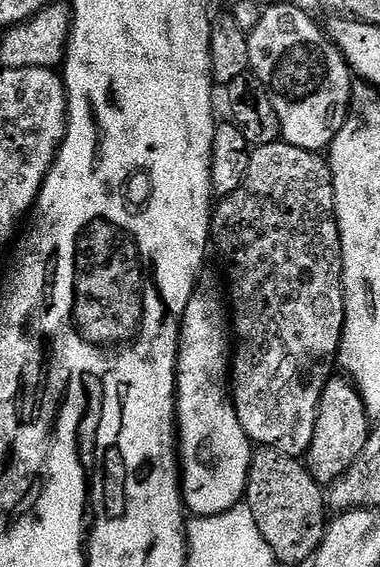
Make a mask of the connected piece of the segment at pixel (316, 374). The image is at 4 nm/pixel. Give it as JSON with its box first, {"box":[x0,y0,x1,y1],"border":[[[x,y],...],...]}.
{"box":[212,139,346,459],"border":[[[281,139],[281,140],[279,140],[279,141],[275,141],[275,142],[274,142],[274,143],[270,143],[270,144],[269,144],[269,145],[257,145],[257,146],[255,146],[255,148],[253,148],[253,149],[252,149],[252,158],[251,158],[251,159],[250,159],[250,167],[249,167],[249,168],[248,168],[248,177],[247,177],[247,178],[246,178],[246,180],[244,180],[244,188],[243,188],[243,189],[241,189],[241,190],[240,190],[240,192],[239,192],[239,193],[234,193],[234,194],[232,194],[232,196],[230,196],[230,197],[225,197],[225,198],[223,198],[223,200],[221,200],[221,201],[220,201],[220,202],[219,202],[219,204],[217,204],[217,205],[216,205],[216,206],[215,206],[215,209],[214,209],[214,216],[213,216],[213,219],[212,219],[212,232],[213,232],[213,234],[214,234],[214,245],[215,245],[215,248],[216,248],[216,245],[217,245],[217,247],[218,247],[218,248],[220,248],[220,253],[221,253],[221,255],[222,255],[222,256],[224,256],[224,257],[233,257],[233,259],[234,259],[234,260],[236,260],[236,261],[232,261],[232,262],[230,262],[230,263],[229,263],[229,265],[228,265],[228,273],[229,273],[229,275],[230,275],[230,276],[232,276],[232,289],[231,289],[231,285],[230,285],[230,305],[231,305],[231,308],[232,308],[232,309],[233,309],[233,312],[234,312],[234,360],[233,360],[233,361],[232,361],[232,362],[231,362],[231,365],[230,365],[230,389],[231,389],[231,392],[232,392],[232,393],[233,393],[233,394],[234,394],[234,400],[235,400],[235,403],[236,403],[236,414],[237,414],[237,415],[238,415],[238,417],[239,417],[239,419],[240,419],[240,422],[241,422],[241,423],[242,423],[242,425],[243,425],[243,427],[244,427],[244,430],[245,430],[245,431],[246,431],[246,433],[247,433],[247,435],[248,435],[248,438],[249,438],[249,439],[251,439],[251,441],[252,441],[252,442],[254,442],[254,443],[255,443],[255,444],[256,444],[256,445],[257,445],[257,446],[260,446],[260,447],[267,447],[267,448],[269,448],[269,449],[274,449],[274,450],[276,450],[276,452],[277,452],[277,454],[280,454],[280,455],[283,455],[283,456],[285,456],[285,457],[295,457],[295,458],[297,458],[297,459],[300,459],[300,458],[303,458],[303,457],[304,457],[304,456],[305,456],[305,454],[307,454],[307,452],[308,452],[308,449],[309,449],[309,448],[310,448],[310,446],[312,446],[312,444],[313,444],[313,443],[314,443],[314,431],[315,431],[315,430],[316,430],[316,424],[317,424],[317,423],[318,423],[318,419],[319,419],[319,418],[320,418],[320,400],[321,400],[321,399],[322,399],[322,395],[323,395],[323,394],[324,394],[324,388],[326,388],[326,387],[327,387],[327,385],[328,385],[328,383],[329,383],[329,381],[331,381],[331,380],[333,380],[333,377],[334,377],[334,373],[332,373],[332,365],[333,365],[333,369],[334,369],[334,362],[335,362],[335,361],[336,361],[336,360],[337,360],[337,357],[338,357],[338,354],[339,354],[339,351],[340,351],[340,342],[341,342],[341,341],[343,341],[343,340],[344,340],[344,316],[345,316],[345,315],[346,315],[346,295],[345,295],[345,294],[344,294],[344,256],[343,256],[343,255],[342,255],[342,243],[341,243],[341,242],[340,242],[340,228],[339,228],[339,227],[338,227],[338,223],[337,223],[337,222],[336,222],[336,192],[335,192],[335,191],[334,191],[334,183],[333,183],[333,182],[332,182],[332,171],[331,171],[331,169],[329,169],[329,168],[328,168],[328,163],[327,163],[327,160],[325,160],[325,158],[324,158],[324,157],[323,157],[323,156],[321,156],[321,154],[320,154],[320,153],[319,153],[319,152],[316,152],[316,151],[313,151],[313,150],[311,150],[311,149],[299,149],[299,148],[298,148],[298,147],[294,147],[294,146],[293,146],[293,145],[290,145],[290,144],[288,144],[288,142],[287,142],[287,141],[285,141],[285,140],[283,140],[283,139]]]}

